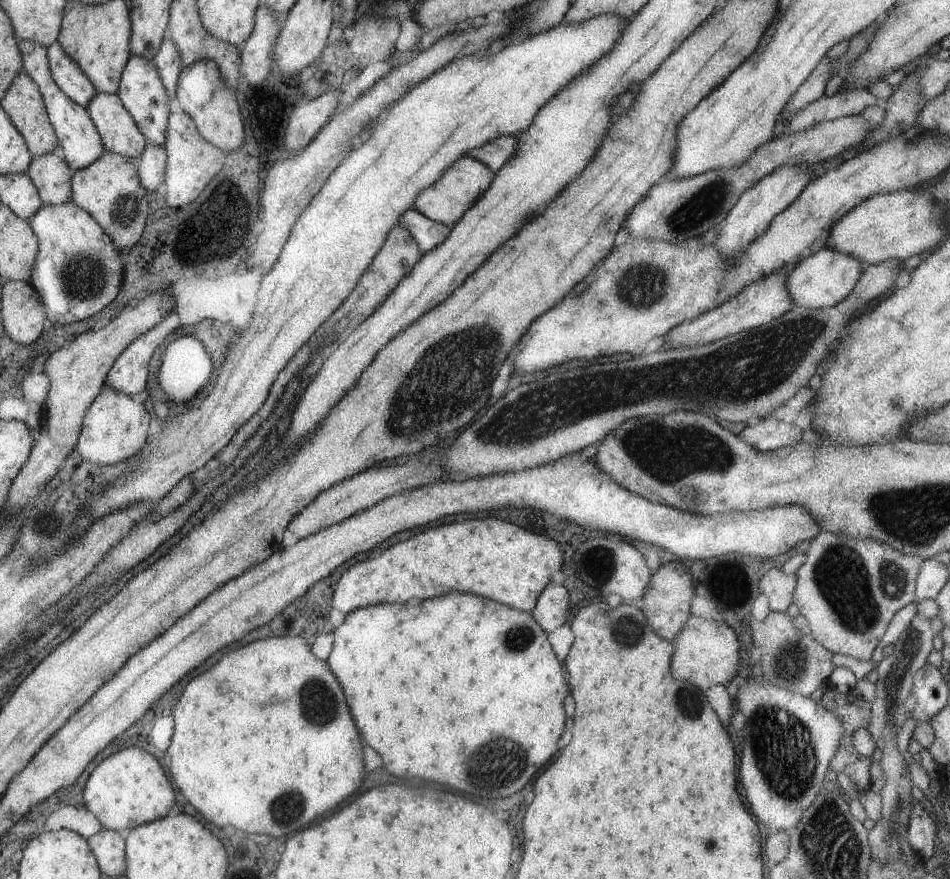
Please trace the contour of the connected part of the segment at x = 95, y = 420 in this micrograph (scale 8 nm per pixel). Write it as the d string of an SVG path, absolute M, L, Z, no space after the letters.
M112 387L104 390L94 399L83 420L76 450L82 459L97 465L113 465L126 461L138 452L148 440L150 414L144 404L135 402L130 395L118 392Z

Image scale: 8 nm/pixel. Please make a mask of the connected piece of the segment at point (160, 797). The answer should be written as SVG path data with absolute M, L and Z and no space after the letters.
M126 748L98 766L89 775L84 790L85 807L96 815L104 829L123 835L153 820L168 817L175 811L176 794L160 762L140 748Z

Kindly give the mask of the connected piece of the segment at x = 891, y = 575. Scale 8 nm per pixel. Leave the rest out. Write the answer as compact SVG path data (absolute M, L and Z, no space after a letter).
M822 530L809 542L809 549L804 554L805 563L795 572L797 587L793 603L807 618L813 637L834 656L842 653L861 661L870 660L894 614L916 600L917 576L924 561L920 557L902 554L886 543Z

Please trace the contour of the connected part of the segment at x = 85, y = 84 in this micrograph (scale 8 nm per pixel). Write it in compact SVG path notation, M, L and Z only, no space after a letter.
M57 40L47 47L47 55L52 76L61 91L75 103L87 108L92 97L98 92L86 73L67 55Z

